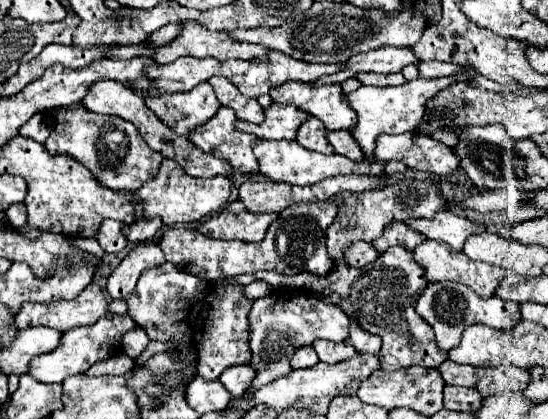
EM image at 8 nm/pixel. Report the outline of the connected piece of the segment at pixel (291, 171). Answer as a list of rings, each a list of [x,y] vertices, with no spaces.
[[[257,140],[257,144],[253,144],[253,152],[259,160],[259,174],[267,176],[273,182],[285,182],[285,184],[297,184],[297,186],[305,186],[305,184],[317,184],[325,178],[333,178],[337,174],[371,174],[371,176],[379,176],[383,174],[383,162],[353,162],[341,154],[319,154],[313,150],[303,148],[301,144],[293,142],[273,142],[273,140]]]

